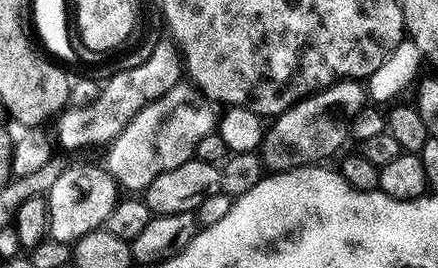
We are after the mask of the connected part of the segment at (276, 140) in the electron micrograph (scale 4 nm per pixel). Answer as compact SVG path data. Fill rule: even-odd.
M340 79L338 83L300 99L268 124L259 148L262 164L273 173L324 164L345 142L350 142L351 121L365 106L366 88L355 79Z

